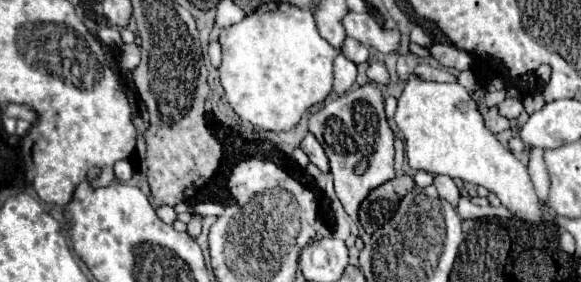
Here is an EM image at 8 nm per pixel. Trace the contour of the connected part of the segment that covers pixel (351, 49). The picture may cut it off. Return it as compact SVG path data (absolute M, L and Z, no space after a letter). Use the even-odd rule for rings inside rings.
M345 38L343 46L341 46L341 52L343 52L345 58L349 58L355 64L361 64L361 62L369 60L369 50L361 42L357 42L355 38Z

